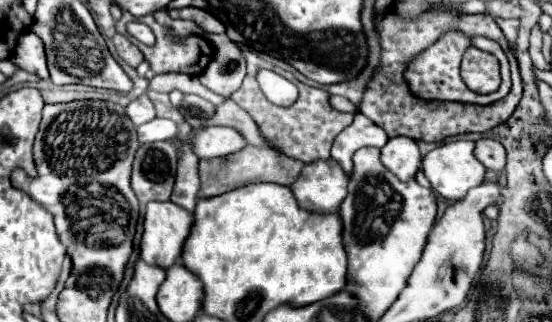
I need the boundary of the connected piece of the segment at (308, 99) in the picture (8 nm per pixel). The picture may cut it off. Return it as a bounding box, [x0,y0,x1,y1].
[232,50,352,162]

